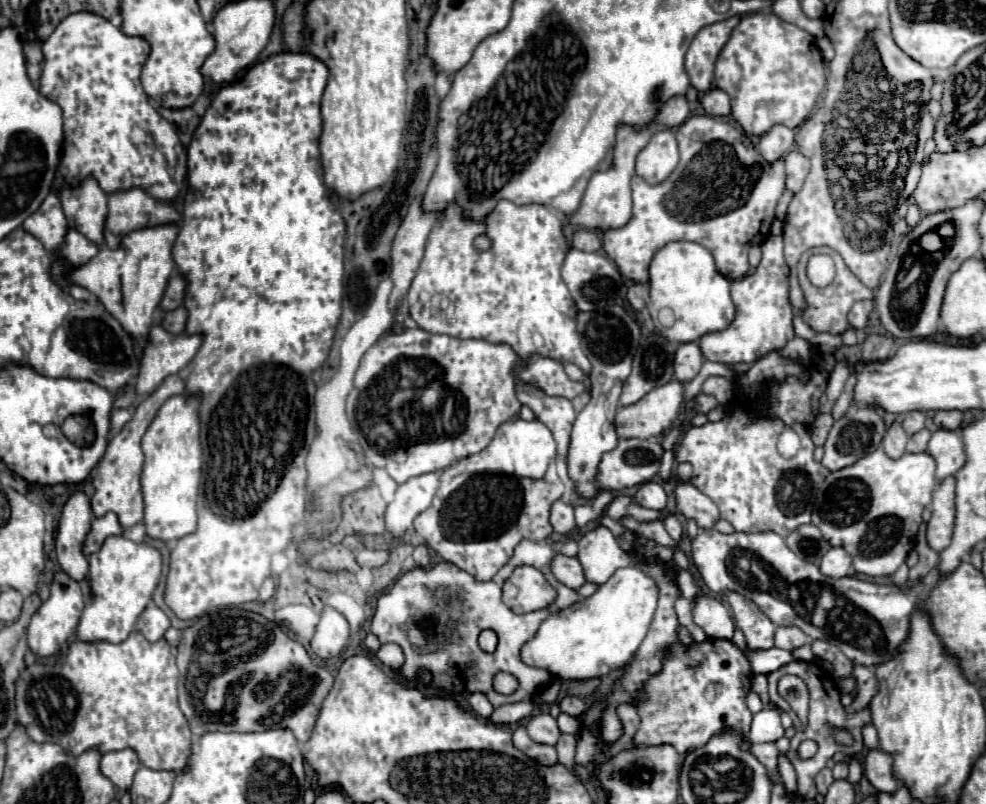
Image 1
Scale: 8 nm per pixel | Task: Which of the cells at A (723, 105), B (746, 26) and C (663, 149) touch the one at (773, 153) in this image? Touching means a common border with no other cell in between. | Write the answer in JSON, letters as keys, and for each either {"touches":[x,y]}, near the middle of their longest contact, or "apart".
{"A":"apart","B":{"touches":[773,125]},"C":"apart"}

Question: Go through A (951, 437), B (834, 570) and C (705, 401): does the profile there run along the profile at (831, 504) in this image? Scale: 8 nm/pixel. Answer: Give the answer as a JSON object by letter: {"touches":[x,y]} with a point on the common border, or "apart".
{"A":{"touches":[935,465]},"B":{"touches":[846,551]},"C":"apart"}

